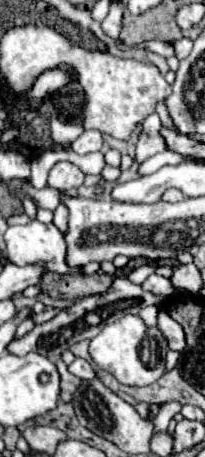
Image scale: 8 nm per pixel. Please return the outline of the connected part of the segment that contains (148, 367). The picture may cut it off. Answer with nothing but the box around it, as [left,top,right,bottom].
[90,315,168,385]

